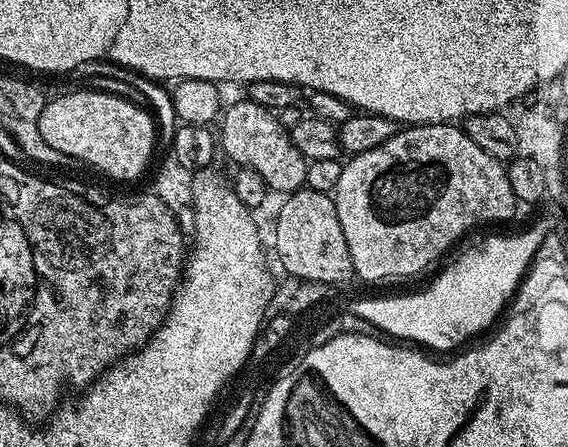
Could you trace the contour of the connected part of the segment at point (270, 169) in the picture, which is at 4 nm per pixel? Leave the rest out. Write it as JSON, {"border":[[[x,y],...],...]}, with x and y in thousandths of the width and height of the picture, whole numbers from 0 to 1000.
{"border":[[[442,226],[428,228],[393,251],[387,293],[384,284],[384,320],[393,345],[396,338],[415,369],[452,383],[463,394],[474,430],[512,432],[530,425],[539,412],[544,358],[514,320],[512,300],[479,260],[484,255],[474,242]]]}

